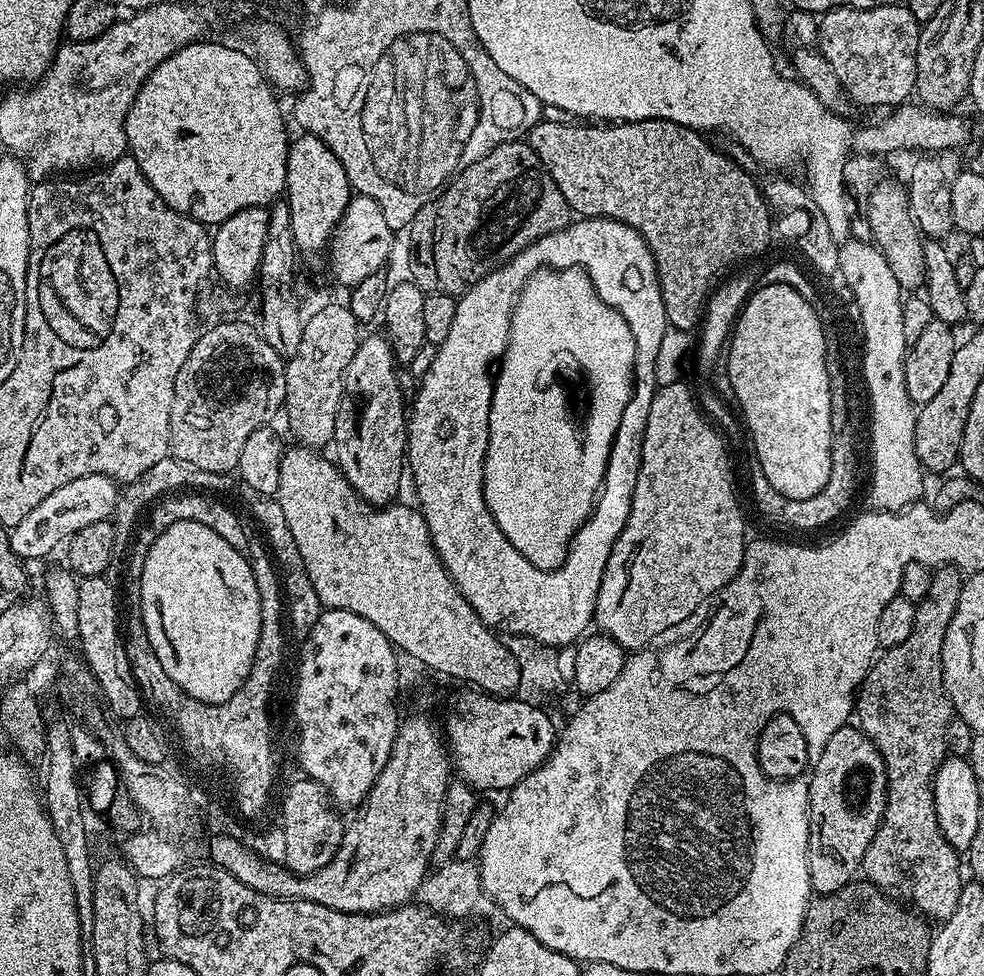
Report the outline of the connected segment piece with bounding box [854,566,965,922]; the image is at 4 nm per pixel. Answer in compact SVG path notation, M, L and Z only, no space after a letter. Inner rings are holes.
M940 566L932 572L930 590L926 590L926 598L915 601L914 630L910 630L910 638L906 638L906 642L898 646L883 649L873 660L872 668L856 694L854 709L855 719L860 719L857 720L859 728L869 736L882 754L888 775L888 805L874 834L874 842L870 842L864 855L863 879L877 884L889 893L897 892L901 901L907 902L919 915L932 922L946 921L950 914L954 914L962 887L962 856L950 846L950 842L946 842L938 826L932 784L936 780L940 764L949 755L948 737L954 713L952 700L944 685L942 648L954 612L958 610L964 581L965 577L951 566Z

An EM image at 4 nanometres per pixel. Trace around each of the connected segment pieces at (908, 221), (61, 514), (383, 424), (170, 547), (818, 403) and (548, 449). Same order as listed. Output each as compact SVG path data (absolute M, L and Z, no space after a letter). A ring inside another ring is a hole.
M888 178L881 179L876 184L875 190L866 198L867 204L866 216L871 241L890 264L890 270L893 271L894 278L897 278L901 289L919 289L925 278L925 243L909 209L907 187L901 181L898 183Z
M86 474L82 478L74 478L74 482L66 482L66 486L58 486L54 494L46 494L46 499L38 502L38 506L34 506L34 510L30 510L22 522L9 531L14 554L24 562L50 555L59 544L61 547L75 532L82 530L82 526L107 521L116 511L116 501L120 499L120 494L117 481L102 474Z
M383 335L368 336L361 339L350 366L344 375L344 393L338 406L331 443L336 444L335 463L340 473L350 482L350 486L367 504L383 506L393 503L400 492L400 479L406 476L406 449L408 446L408 416L406 415L406 396L400 389L396 377L398 365L392 354L392 345Z
M174 522L162 531L146 556L145 570L140 575L138 607L146 626L150 646L162 662L162 670L177 688L192 700L203 704L225 704L250 674L262 626L258 586L254 582L249 557L230 546L226 538L214 534L202 522Z
M780 284L766 285L757 287L748 297L727 345L735 403L744 411L742 420L744 424L748 423L748 432L756 447L754 457L761 464L761 470L771 486L790 499L813 498L822 492L832 469L834 417L831 414L829 357L824 356L824 335L826 329L814 306L797 290Z
M542 268L535 272L526 282L526 286L520 291L520 297L516 299L516 305L512 311L512 321L510 322L510 334L508 335L508 345L504 355L500 357L498 367L494 372L494 383L492 385L492 401L490 402L490 434L488 435L488 445L486 446L486 458L484 459L484 497L486 506L498 522L502 534L510 538L514 550L534 565L535 568L551 570L560 567L560 563L568 557L568 546L572 543L576 532L588 520L592 513L592 505L596 503L596 497L600 491L600 484L606 474L606 462L610 454L610 446L614 442L614 434L618 434L618 422L622 422L622 410L626 410L626 402L630 402L632 397L632 386L634 377L634 336L630 334L630 328L626 326L626 320L606 304L598 296L598 290L590 282L590 278L584 273L583 268ZM560 359L573 360L578 367L584 371L584 376L588 379L588 417L584 420L584 433L581 434L576 429L576 424L572 421L570 413L564 409L564 388L560 384L547 384L540 380L548 371L556 372L560 368Z

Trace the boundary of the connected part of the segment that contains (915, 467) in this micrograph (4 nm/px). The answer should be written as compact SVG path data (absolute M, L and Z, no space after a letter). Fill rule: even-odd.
M882 380L874 388L866 389L866 398L872 403L872 447L870 454L876 457L876 463L870 466L872 473L872 500L877 509L886 512L901 512L917 503L924 496L923 480L925 469L920 467L920 459L916 453L914 434L916 433L917 405L913 404L910 394L906 394L906 382L898 380Z

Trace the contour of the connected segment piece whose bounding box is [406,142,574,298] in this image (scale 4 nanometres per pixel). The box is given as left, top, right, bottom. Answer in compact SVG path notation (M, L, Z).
M526 142L499 144L494 150L490 150L490 154L478 158L478 162L474 162L466 170L458 173L439 195L436 195L426 206L422 206L422 210L418 210L418 214L414 214L412 223L406 229L408 240L412 243L411 279L425 294L437 292L438 294L459 298L464 295L468 288L472 288L482 278L486 278L486 274L490 274L494 269L502 267L510 258L514 258L522 250L526 250L526 246L538 242L538 238L542 238L551 232L562 230L573 219L573 216L574 213L569 208L566 198L562 198L562 190L558 190L554 178L550 178L550 174L542 166L538 154L534 154L534 150L530 145Z

